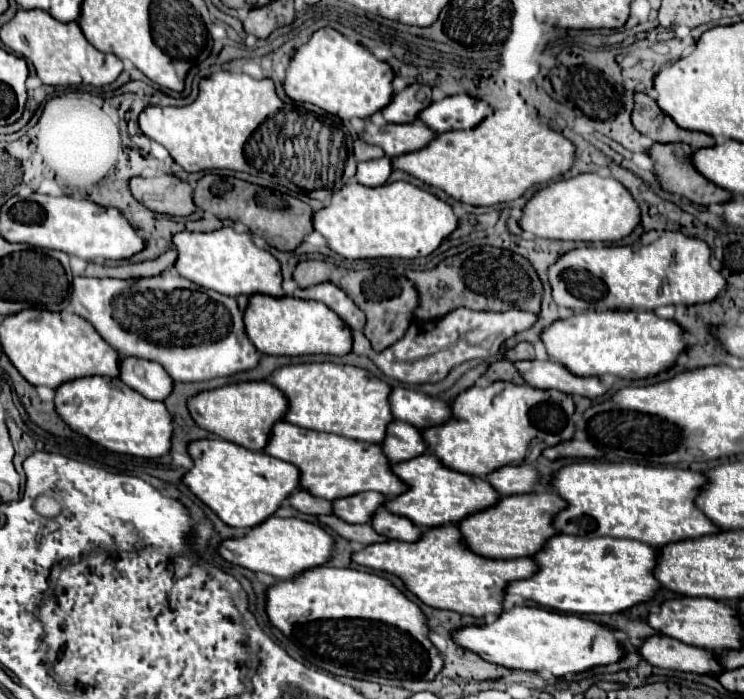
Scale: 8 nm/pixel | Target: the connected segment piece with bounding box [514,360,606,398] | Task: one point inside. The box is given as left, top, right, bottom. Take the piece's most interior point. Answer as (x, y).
(547, 374)

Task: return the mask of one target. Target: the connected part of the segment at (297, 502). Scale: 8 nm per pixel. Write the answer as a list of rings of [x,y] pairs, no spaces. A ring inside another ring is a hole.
[[[294,490],[288,498],[290,506],[294,506],[296,510],[304,512],[304,514],[330,514],[332,504],[324,498],[316,498],[312,494],[308,494],[306,490]]]

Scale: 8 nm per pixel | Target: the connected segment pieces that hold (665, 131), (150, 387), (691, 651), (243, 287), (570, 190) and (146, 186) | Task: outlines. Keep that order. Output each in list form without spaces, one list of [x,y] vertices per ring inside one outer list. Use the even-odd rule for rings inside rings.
[[[638,92],[634,94],[634,114],[632,114],[632,124],[634,128],[652,138],[654,142],[684,142],[692,148],[706,148],[714,144],[714,138],[704,134],[704,132],[690,132],[680,128],[670,116],[666,116],[656,102]]]
[[[128,356],[120,358],[118,368],[120,380],[150,400],[164,400],[172,392],[172,378],[158,362]]]
[[[650,636],[638,646],[638,654],[642,660],[656,668],[680,670],[680,672],[696,672],[696,674],[720,674],[714,654],[704,648],[694,648],[684,642],[678,642],[670,636]]]
[[[226,226],[214,232],[180,232],[172,238],[174,250],[178,252],[178,258],[174,262],[174,268],[178,274],[182,274],[186,280],[196,282],[202,288],[216,290],[226,296],[238,296],[238,294],[268,294],[268,296],[282,296],[282,274],[278,260],[258,248],[252,238],[246,232],[236,232],[234,228]]]
[[[582,172],[538,190],[522,208],[518,226],[538,238],[614,242],[628,236],[640,222],[640,210],[628,190],[614,178]]]
[[[172,174],[154,178],[130,178],[130,192],[152,212],[168,216],[188,216],[194,212],[192,188]]]

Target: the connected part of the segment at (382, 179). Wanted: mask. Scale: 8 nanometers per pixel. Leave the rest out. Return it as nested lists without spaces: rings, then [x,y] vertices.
[[[378,158],[378,160],[368,160],[368,162],[358,162],[356,168],[356,182],[360,182],[362,186],[382,186],[386,184],[388,176],[392,172],[390,166],[390,158]]]

